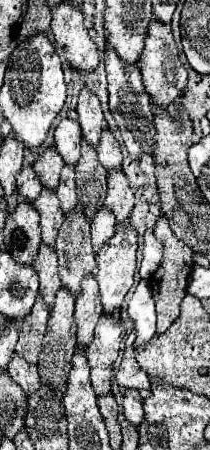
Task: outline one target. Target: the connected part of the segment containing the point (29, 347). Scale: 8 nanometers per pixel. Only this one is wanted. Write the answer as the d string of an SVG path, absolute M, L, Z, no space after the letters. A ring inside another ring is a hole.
M38 296L34 310L30 312L30 316L24 316L24 320L22 320L20 338L16 342L16 354L22 356L24 360L28 360L30 364L38 362L42 338L46 332L46 322L48 322L48 306L42 300L42 296Z

